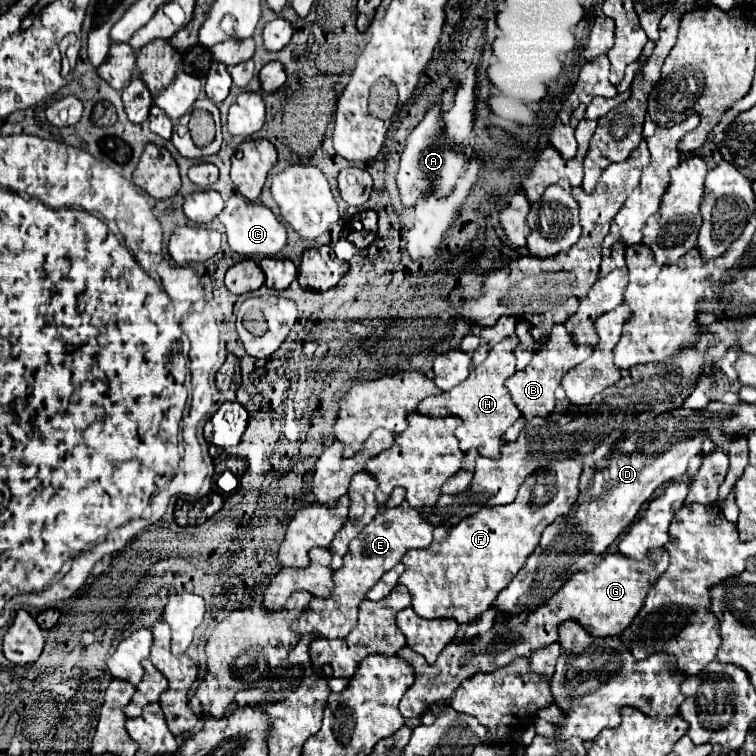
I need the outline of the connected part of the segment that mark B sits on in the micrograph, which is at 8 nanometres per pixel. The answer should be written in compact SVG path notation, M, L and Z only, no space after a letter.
M554 331L554 335L550 337L550 343L546 349L538 351L530 365L522 371L516 371L508 381L506 381L506 389L510 391L510 397L512 401L516 403L516 407L522 411L524 417L548 417L554 413L554 403L556 403L556 397L554 397L554 391L556 387L560 385L562 381L562 375L566 375L566 371L570 371L572 367L576 367L578 363L582 363L590 353L592 349L586 347L586 345L574 345L569 339L558 339L556 335L558 331Z

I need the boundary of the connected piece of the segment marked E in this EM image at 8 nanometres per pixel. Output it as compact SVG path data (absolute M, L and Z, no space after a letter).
M394 507L380 511L352 541L344 559L344 565L334 571L334 587L332 595L328 599L314 597L306 611L292 623L292 629L296 635L308 635L316 633L326 639L342 639L354 629L356 615L358 615L358 603L366 597L366 593L376 585L376 581L390 571L396 563L400 563L402 555L408 549L428 547L432 543L432 531L434 527L428 525L418 511Z

